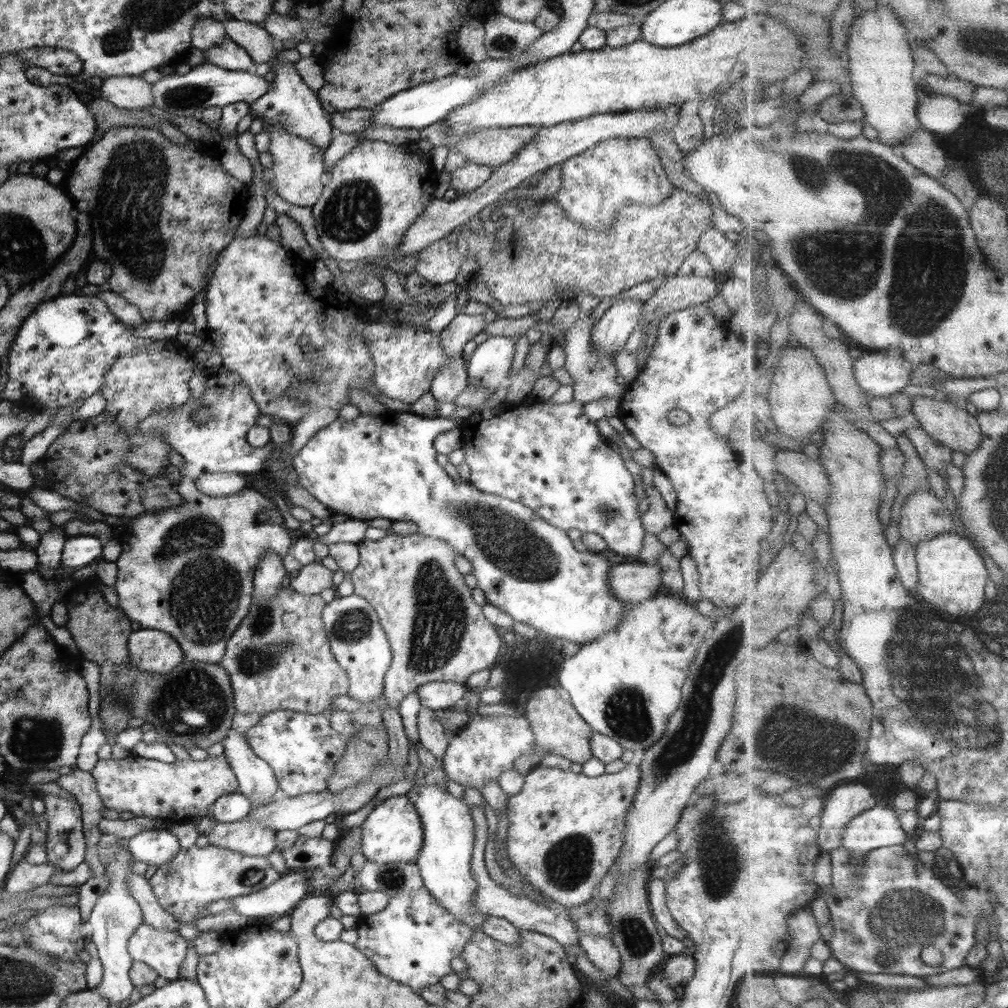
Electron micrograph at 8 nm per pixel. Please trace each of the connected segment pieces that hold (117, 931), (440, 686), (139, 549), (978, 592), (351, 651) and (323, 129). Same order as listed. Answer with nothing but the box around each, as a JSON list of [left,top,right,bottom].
[[88,843,143,1004],[416,682,468,713],[114,476,291,665],[917,530,991,616],[321,594,393,731],[249,45,333,148]]

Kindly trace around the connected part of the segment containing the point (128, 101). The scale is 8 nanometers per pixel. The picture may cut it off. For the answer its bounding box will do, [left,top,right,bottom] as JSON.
[99,76,154,110]

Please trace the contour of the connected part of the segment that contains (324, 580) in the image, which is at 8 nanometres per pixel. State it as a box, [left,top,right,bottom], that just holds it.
[286,563,334,595]

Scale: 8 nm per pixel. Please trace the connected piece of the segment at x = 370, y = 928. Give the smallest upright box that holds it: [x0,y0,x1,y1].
[354,887,474,992]

